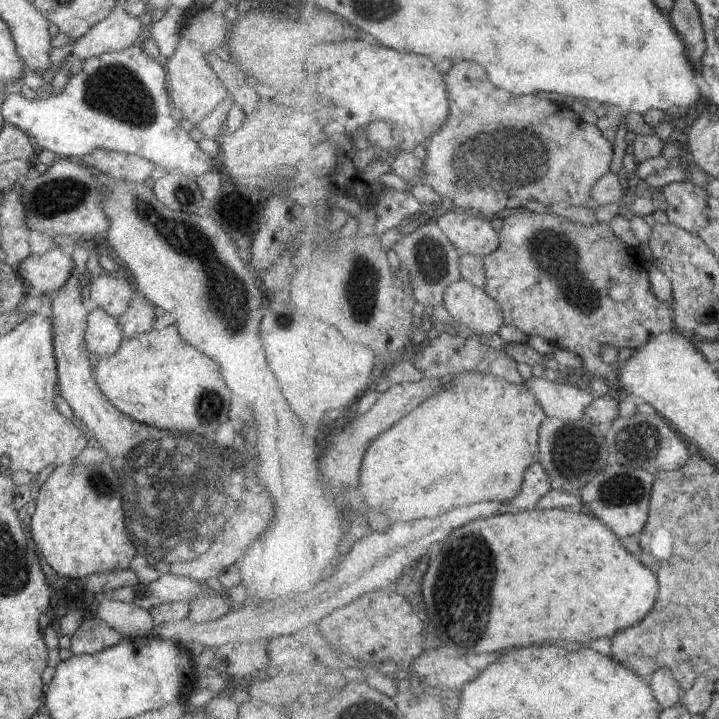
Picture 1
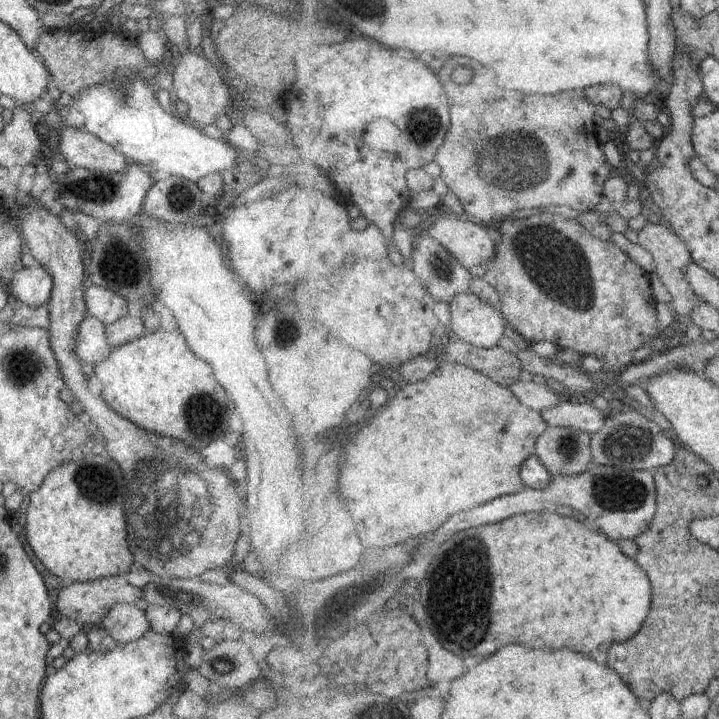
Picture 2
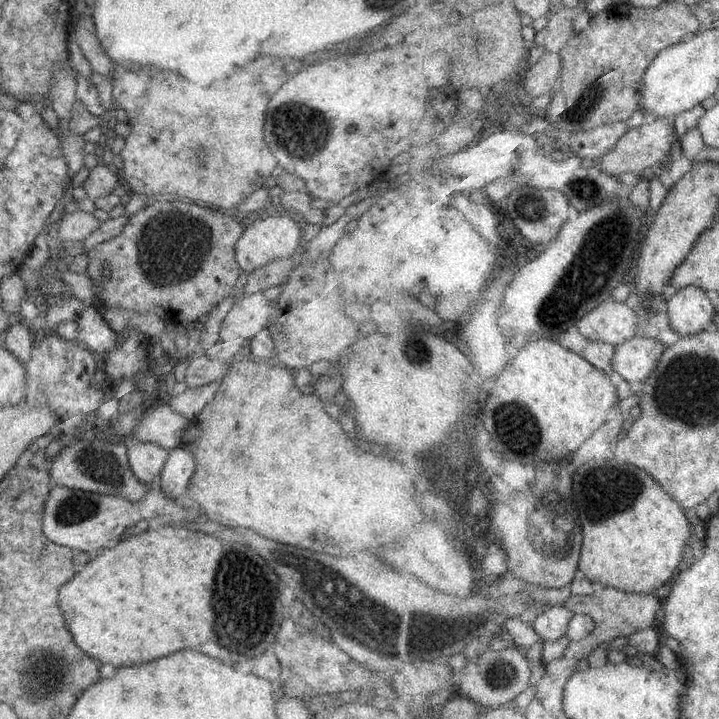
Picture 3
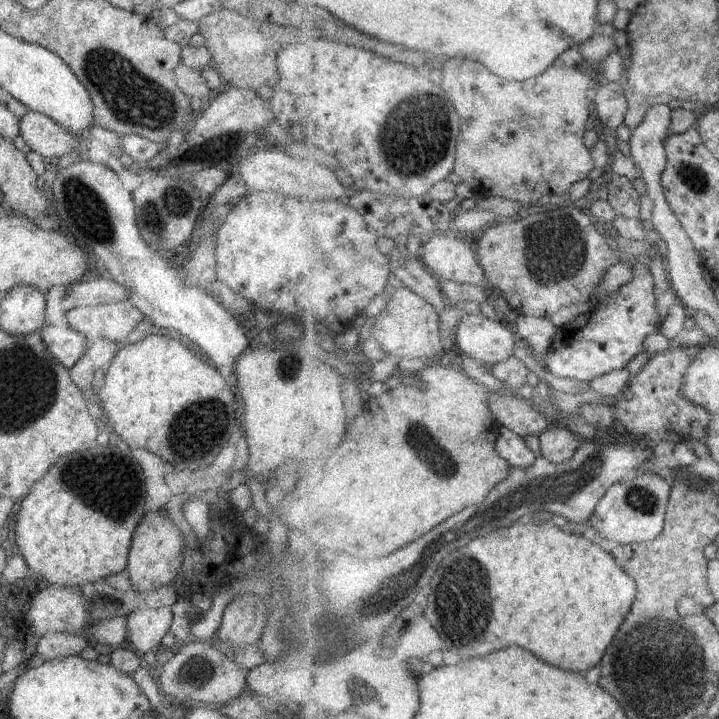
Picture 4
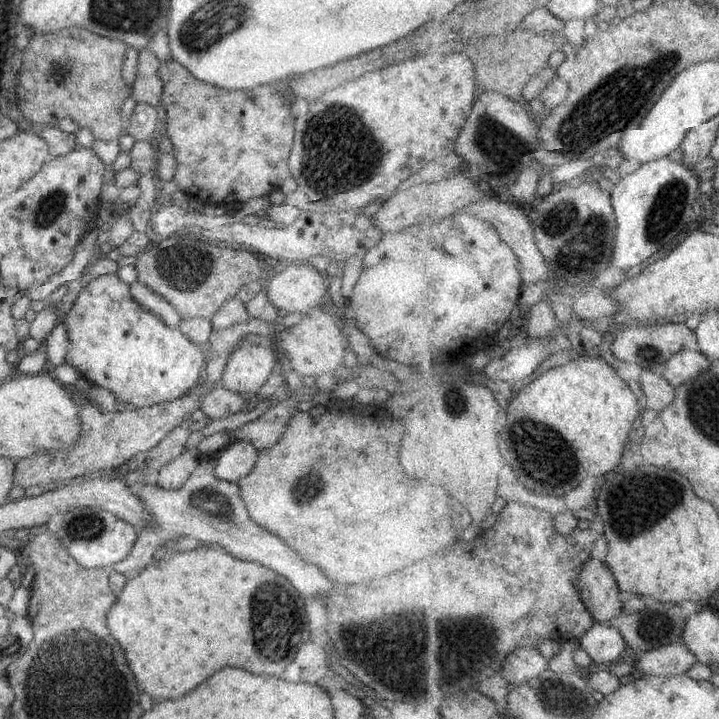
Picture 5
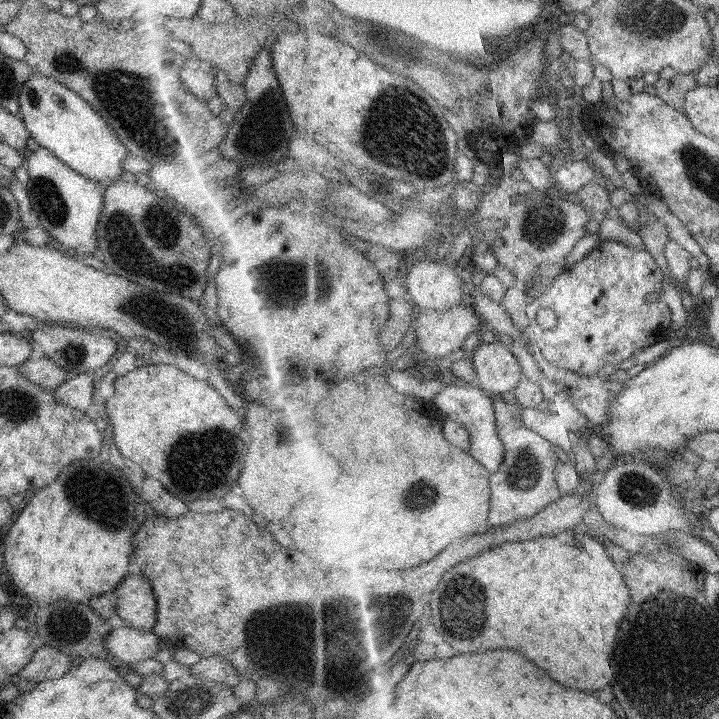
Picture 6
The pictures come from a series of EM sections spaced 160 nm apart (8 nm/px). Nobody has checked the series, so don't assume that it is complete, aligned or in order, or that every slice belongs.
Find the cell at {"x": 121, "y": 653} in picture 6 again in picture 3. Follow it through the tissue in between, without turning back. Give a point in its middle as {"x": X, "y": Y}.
{"x": 553, "y": 624}

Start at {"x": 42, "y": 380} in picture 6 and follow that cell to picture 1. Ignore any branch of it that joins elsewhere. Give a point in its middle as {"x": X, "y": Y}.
{"x": 102, "y": 335}

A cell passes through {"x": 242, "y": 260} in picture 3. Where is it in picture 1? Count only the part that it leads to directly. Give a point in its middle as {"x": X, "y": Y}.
{"x": 472, "y": 236}

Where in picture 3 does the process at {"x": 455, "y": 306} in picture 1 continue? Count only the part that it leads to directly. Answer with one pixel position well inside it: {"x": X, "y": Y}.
{"x": 244, "y": 322}

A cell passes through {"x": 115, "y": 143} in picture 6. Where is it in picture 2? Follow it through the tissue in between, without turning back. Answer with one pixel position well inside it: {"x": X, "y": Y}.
{"x": 4, "y": 63}

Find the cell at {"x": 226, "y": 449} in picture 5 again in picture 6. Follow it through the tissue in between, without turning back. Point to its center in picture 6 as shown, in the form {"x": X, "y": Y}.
{"x": 470, "y": 406}

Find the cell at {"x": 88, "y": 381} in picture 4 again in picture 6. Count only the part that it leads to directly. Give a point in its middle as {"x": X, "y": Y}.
{"x": 77, "y": 394}

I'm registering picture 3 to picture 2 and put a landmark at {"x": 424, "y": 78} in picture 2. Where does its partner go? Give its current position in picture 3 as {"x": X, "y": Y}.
{"x": 297, "y": 79}

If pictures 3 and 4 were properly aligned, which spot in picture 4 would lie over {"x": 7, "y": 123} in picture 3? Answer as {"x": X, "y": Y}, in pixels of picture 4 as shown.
{"x": 711, "y": 129}

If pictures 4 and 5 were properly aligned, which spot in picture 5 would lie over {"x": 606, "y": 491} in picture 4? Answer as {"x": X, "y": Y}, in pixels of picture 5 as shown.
{"x": 133, "y": 515}

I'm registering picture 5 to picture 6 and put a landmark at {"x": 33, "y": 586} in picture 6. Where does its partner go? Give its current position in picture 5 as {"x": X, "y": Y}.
{"x": 706, "y": 591}

